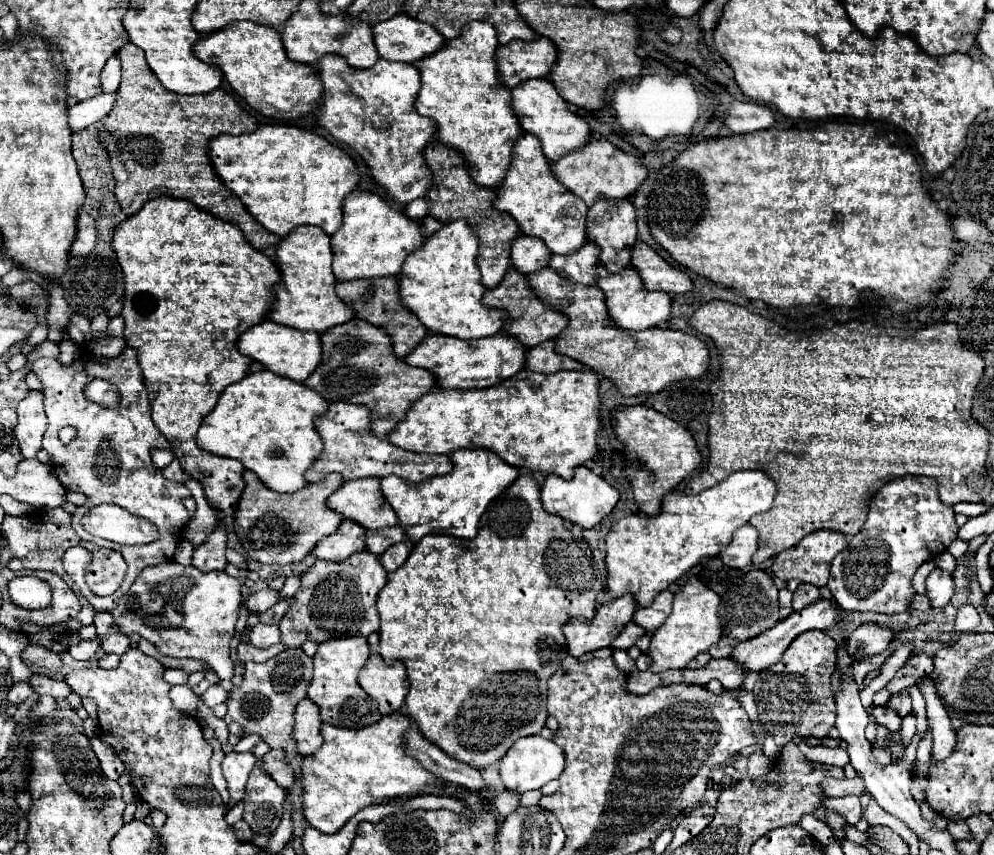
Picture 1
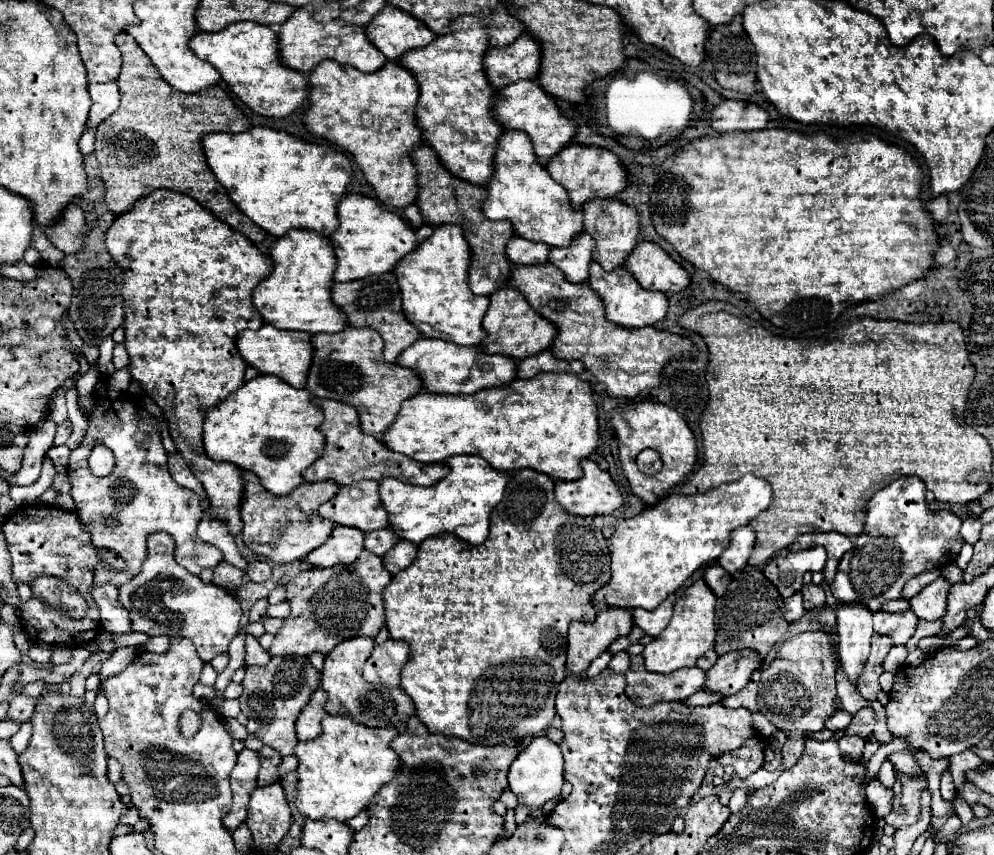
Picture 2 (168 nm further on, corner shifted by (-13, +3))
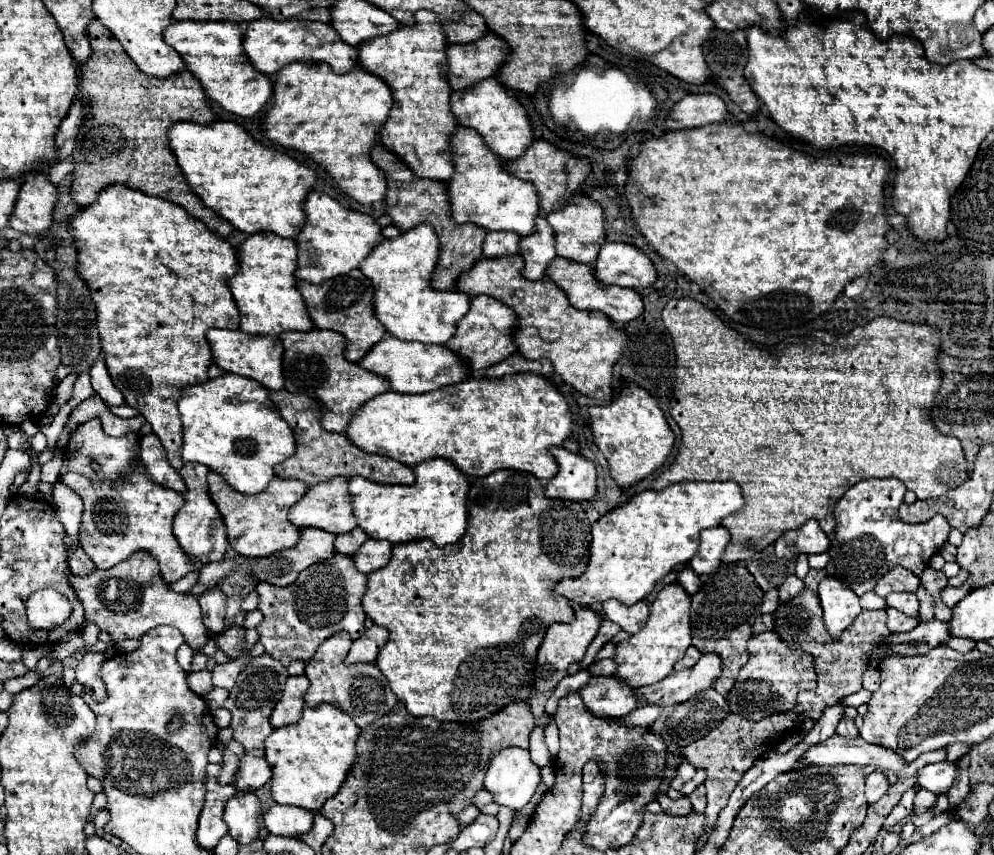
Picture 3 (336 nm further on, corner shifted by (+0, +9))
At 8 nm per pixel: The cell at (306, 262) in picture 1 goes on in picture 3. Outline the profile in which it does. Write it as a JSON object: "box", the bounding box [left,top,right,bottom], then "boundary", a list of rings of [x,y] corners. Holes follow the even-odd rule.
{"box":[227,232,313,336],"boundary":[[[257,232],[245,238],[237,248],[239,272],[227,282],[233,300],[239,308],[241,326],[251,336],[279,336],[281,332],[309,332],[313,330],[307,322],[307,310],[303,310],[303,298],[295,290],[295,242],[279,238],[271,232]]]}

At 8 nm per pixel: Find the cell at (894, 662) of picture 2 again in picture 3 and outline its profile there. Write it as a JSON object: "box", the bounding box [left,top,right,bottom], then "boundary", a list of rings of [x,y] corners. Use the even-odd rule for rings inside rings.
{"box":[944,637,976,653],"boundary":[[[950,637],[949,642],[945,643],[944,646],[958,652],[967,653],[976,648],[976,643],[966,638]]]}

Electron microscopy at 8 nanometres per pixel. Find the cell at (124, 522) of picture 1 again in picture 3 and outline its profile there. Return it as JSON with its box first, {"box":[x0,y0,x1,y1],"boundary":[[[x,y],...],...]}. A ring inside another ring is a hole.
{"box":[71,554,209,650],"boundary":[[[133,554],[131,558],[109,570],[97,568],[87,576],[71,574],[71,586],[85,608],[85,620],[97,624],[99,630],[107,632],[113,642],[141,638],[151,628],[163,624],[181,630],[185,642],[193,650],[209,640],[209,632],[201,622],[199,602],[187,594],[177,594],[169,590],[169,584],[165,584],[155,570],[155,558],[149,558],[147,554]]]}

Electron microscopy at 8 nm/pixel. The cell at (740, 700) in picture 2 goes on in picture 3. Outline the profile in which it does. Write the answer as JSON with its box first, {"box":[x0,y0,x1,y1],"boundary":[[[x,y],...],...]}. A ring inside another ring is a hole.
{"box":[691,564,763,696],"boundary":[[[721,564],[713,574],[701,576],[701,590],[691,596],[691,636],[693,646],[701,652],[713,652],[721,658],[723,670],[715,680],[713,688],[727,696],[727,690],[735,684],[735,678],[741,666],[747,662],[747,640],[753,636],[751,626],[759,614],[759,606],[763,600],[763,590],[749,574],[749,570],[741,564]]]}

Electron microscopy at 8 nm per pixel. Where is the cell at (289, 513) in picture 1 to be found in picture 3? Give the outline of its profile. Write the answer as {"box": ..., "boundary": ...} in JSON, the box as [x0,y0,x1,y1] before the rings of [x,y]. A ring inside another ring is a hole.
{"box":[207,472,307,558],"boundary":[[[209,472],[207,488],[209,488],[209,496],[211,496],[213,504],[217,506],[219,514],[225,522],[227,540],[239,556],[245,556],[245,558],[269,556],[279,550],[295,546],[295,542],[299,540],[301,530],[297,526],[291,526],[291,522],[287,522],[287,510],[299,498],[303,498],[303,494],[307,492],[307,486],[303,482],[273,478],[261,494],[245,496],[245,494],[231,490],[231,486],[227,486],[227,482],[223,482],[223,478],[219,478],[219,474]]]}

